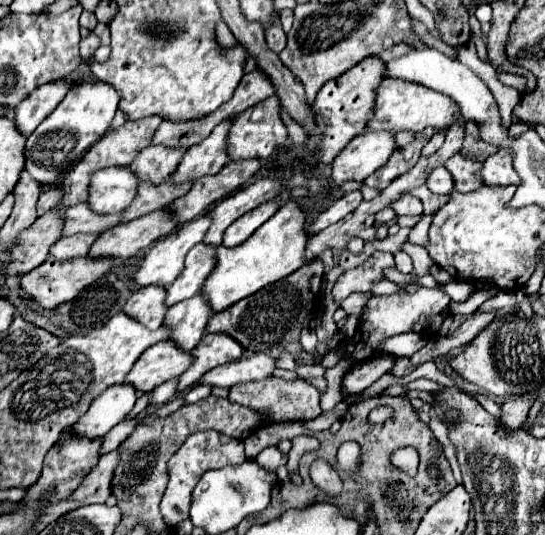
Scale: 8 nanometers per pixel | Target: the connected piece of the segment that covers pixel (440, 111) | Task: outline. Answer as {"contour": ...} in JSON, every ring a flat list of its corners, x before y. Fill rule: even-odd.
{"contour":[[385,79,381,81,377,89,377,99,373,105,373,117,369,119,367,129,369,131,389,131,389,133,399,133,399,131,411,131,419,133,425,127,443,127,453,121,453,113,459,109,459,105,433,89,427,89,423,85,415,85,409,81,399,81,399,79]]}

